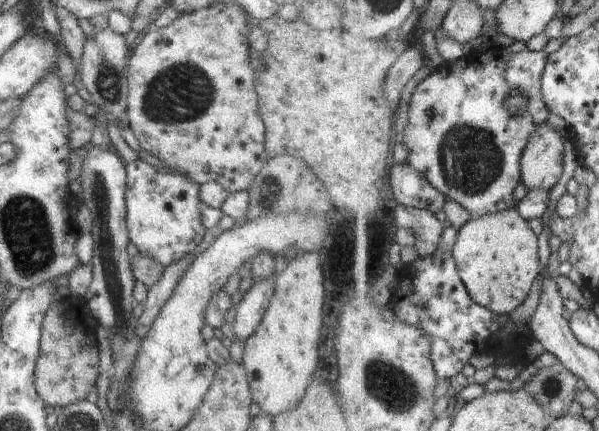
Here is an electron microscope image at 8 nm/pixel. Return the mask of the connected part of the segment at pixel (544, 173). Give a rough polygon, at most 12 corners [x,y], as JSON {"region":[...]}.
{"region":[[547,122],[522,157],[528,190],[551,191],[566,170],[562,133]]}

